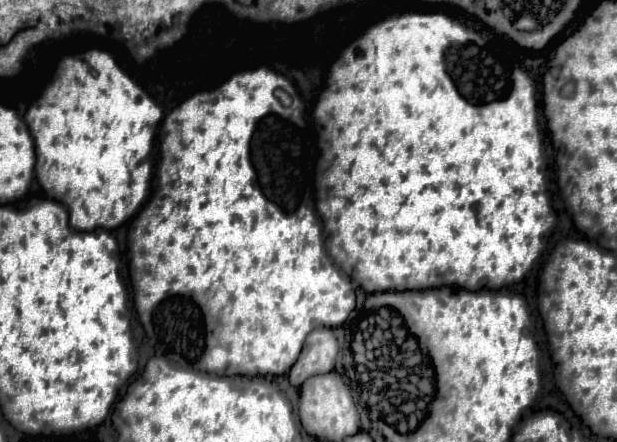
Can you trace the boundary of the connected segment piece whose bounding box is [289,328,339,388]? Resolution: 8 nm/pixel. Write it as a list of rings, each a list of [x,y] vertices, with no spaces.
[[[317,328],[307,336],[307,342],[301,350],[299,360],[289,370],[289,382],[295,388],[301,388],[303,382],[317,374],[329,374],[335,368],[339,354],[337,338],[331,328]]]

